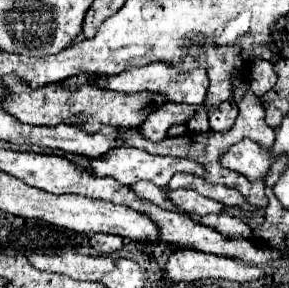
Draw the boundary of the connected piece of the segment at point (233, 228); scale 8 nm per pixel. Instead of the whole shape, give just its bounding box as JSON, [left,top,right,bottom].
[188,213,250,239]

